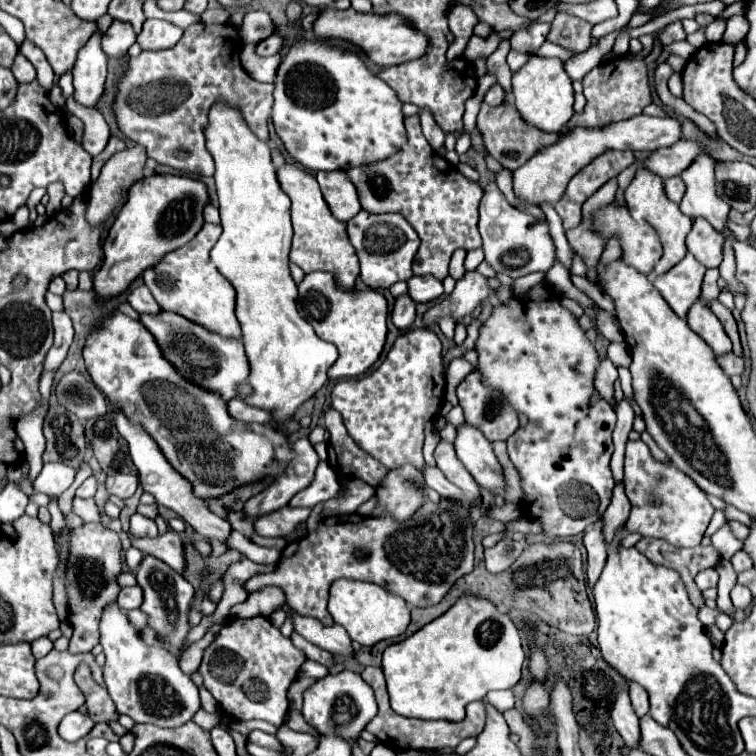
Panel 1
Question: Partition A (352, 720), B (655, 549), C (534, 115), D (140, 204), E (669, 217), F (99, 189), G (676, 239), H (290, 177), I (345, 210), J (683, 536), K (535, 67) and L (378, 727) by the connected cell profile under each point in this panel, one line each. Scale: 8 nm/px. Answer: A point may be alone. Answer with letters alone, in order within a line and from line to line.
A
B
C K
D
E G
F
H
I
J
L

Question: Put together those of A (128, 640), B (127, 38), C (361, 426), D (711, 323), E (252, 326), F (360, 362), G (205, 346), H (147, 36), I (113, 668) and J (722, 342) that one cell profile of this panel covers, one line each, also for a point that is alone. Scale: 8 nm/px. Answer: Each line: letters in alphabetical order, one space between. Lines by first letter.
A I
B
C
D J
E
F
G
H

